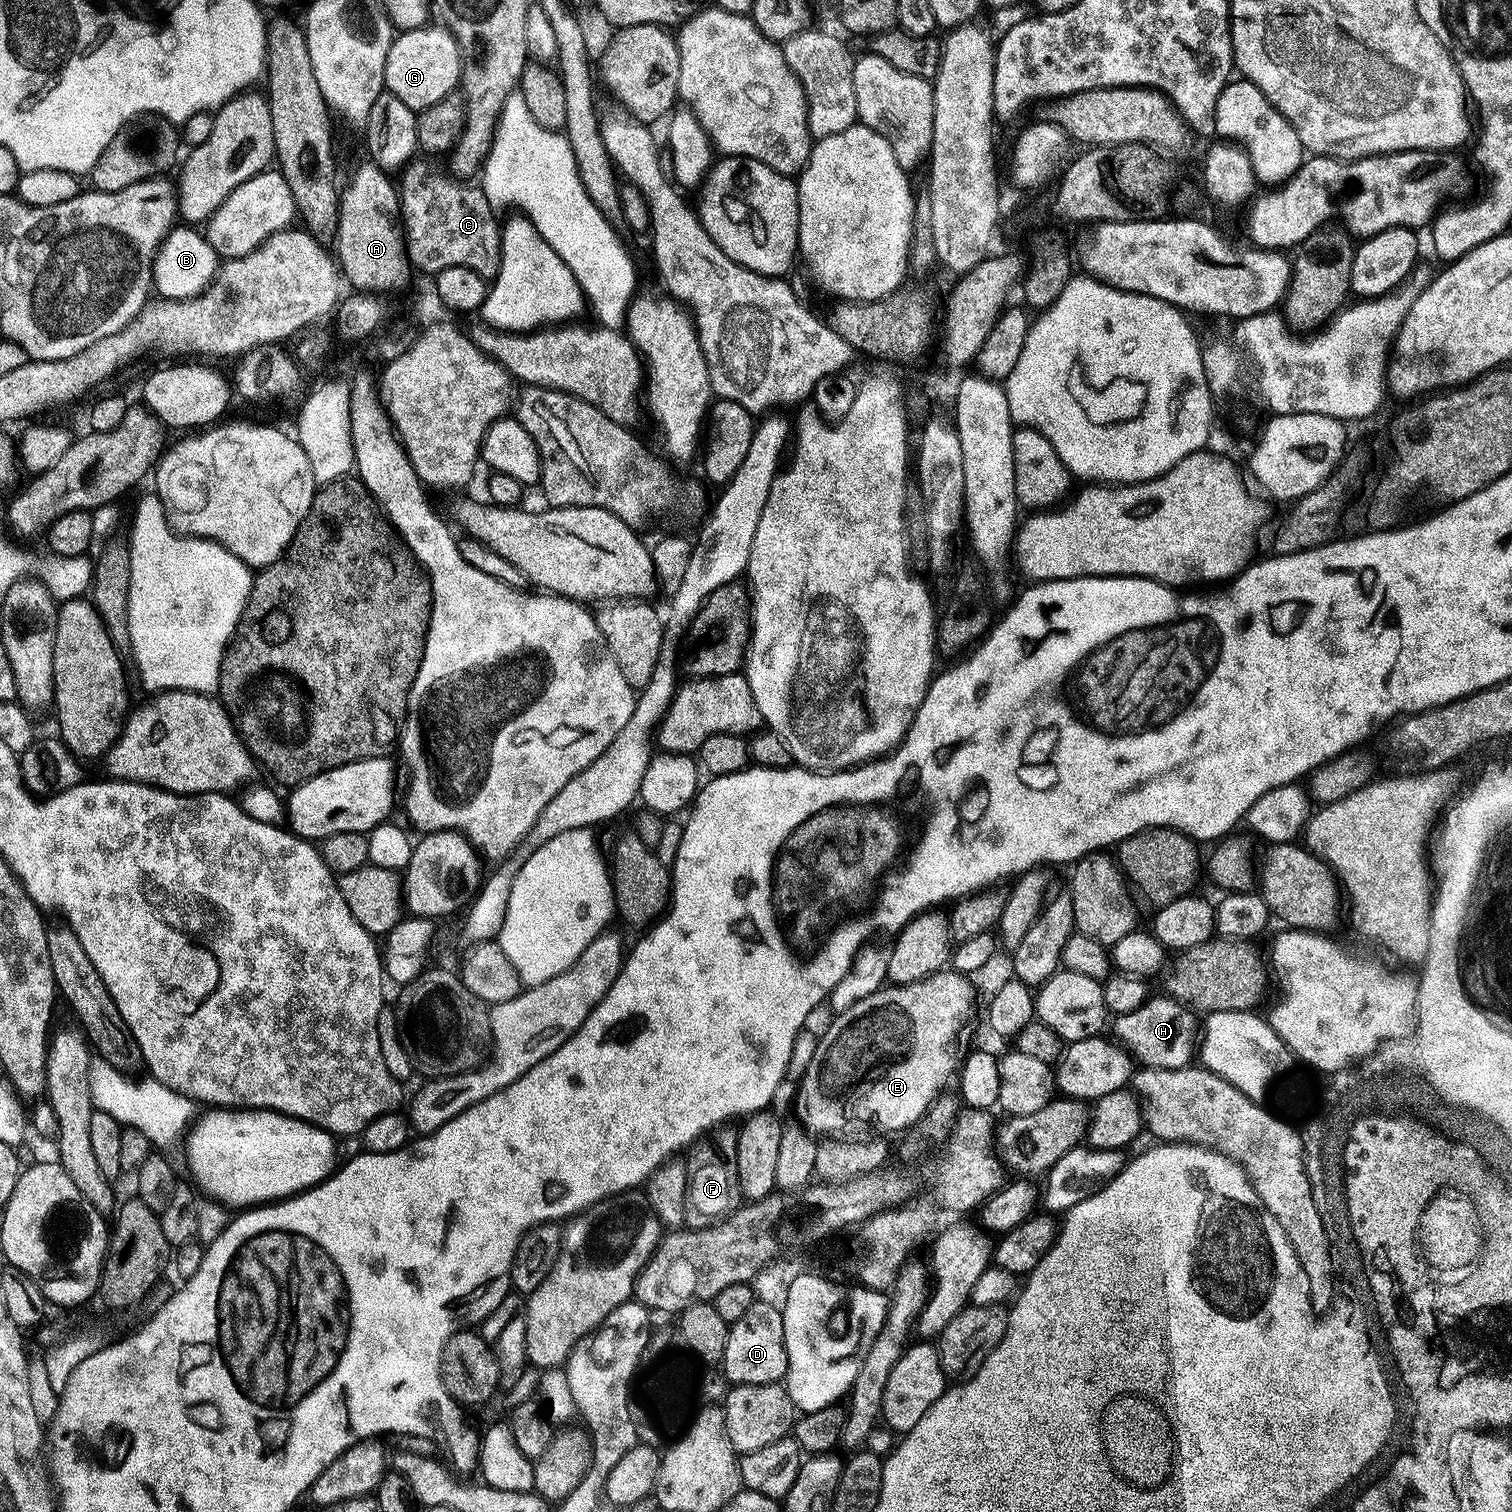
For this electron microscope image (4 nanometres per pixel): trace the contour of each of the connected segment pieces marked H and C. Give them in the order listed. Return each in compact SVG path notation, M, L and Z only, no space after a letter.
M1160 994L1160 997L1158 997L1157 1000L1156 997L1149 999L1148 1003L1143 1004L1143 1006L1138 1010L1134 1010L1125 1016L1116 1016L1114 1020L1114 1028L1116 1024L1116 1032L1120 1035L1120 1037L1118 1037L1119 1043L1123 1045L1123 1047L1127 1048L1128 1051L1132 1053L1133 1057L1139 1061L1139 1063L1141 1060L1141 1065L1143 1065L1144 1068L1157 1068L1158 1070L1182 1070L1183 1068L1193 1067L1195 1060L1192 1059L1197 1059L1198 1056L1198 1045L1202 1040L1202 1024L1201 1021L1198 1022L1196 1019L1198 1019L1197 1013L1193 1011L1193 1009L1189 1008L1187 1004L1182 1004L1179 1000L1174 1000L1167 994Z
M424 158L412 160L402 172L404 181L399 181L398 184L400 215L404 239L407 240L409 262L417 273L439 274L442 270L462 266L474 270L474 274L478 274L483 280L495 281L502 266L502 242L504 241L501 221L496 221L498 212L487 201L483 188L475 183L472 185L472 182L465 182L447 171L441 172L432 164L435 163Z

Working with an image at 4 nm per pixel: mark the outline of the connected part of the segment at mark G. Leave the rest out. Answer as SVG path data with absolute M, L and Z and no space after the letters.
M425 26L413 32L400 32L390 50L390 58L386 58L386 92L404 102L410 110L417 114L425 112L430 106L438 106L461 87L464 78L465 57L460 51L460 44L453 38L447 27L432 28Z

